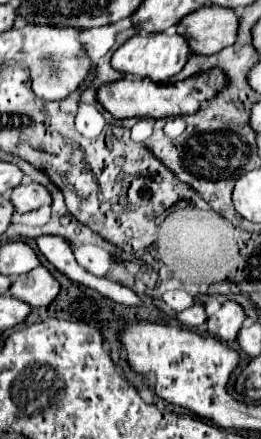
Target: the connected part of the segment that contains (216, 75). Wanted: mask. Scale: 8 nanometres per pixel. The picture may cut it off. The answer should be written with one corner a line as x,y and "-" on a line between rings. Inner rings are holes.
214,66
212,70
198,72
186,80
178,82
150,82
150,78
122,78
116,82
110,82
98,90
100,104
114,116
114,118
168,118
168,116
180,116
180,114
194,114
198,112
202,102
212,100
216,94
220,94
228,86
228,76
224,70

